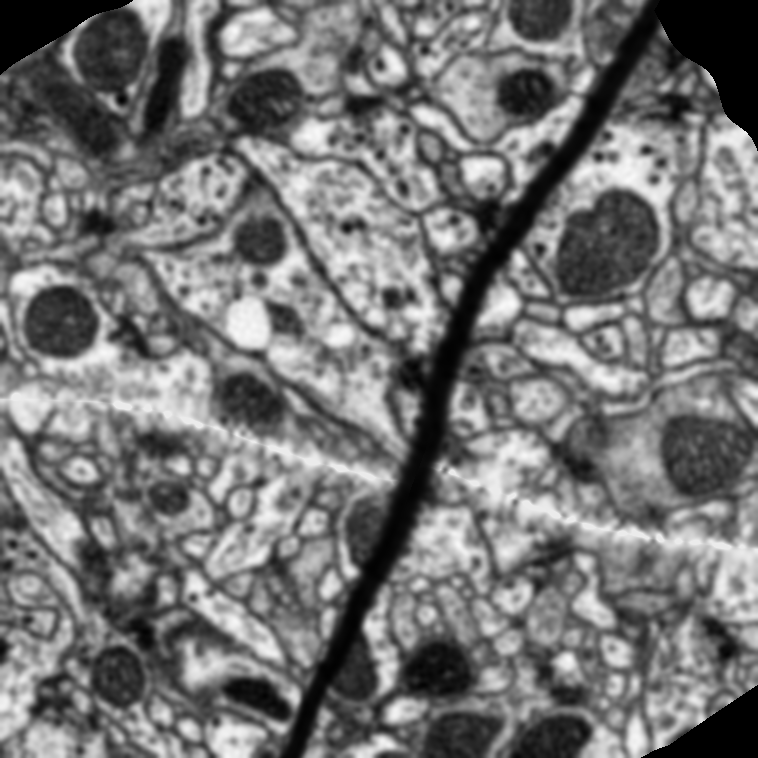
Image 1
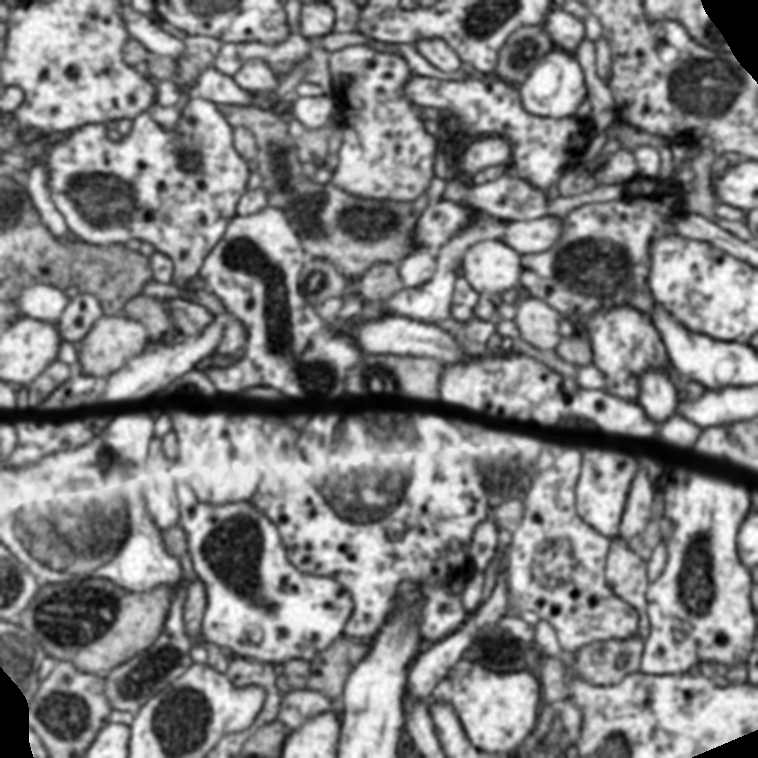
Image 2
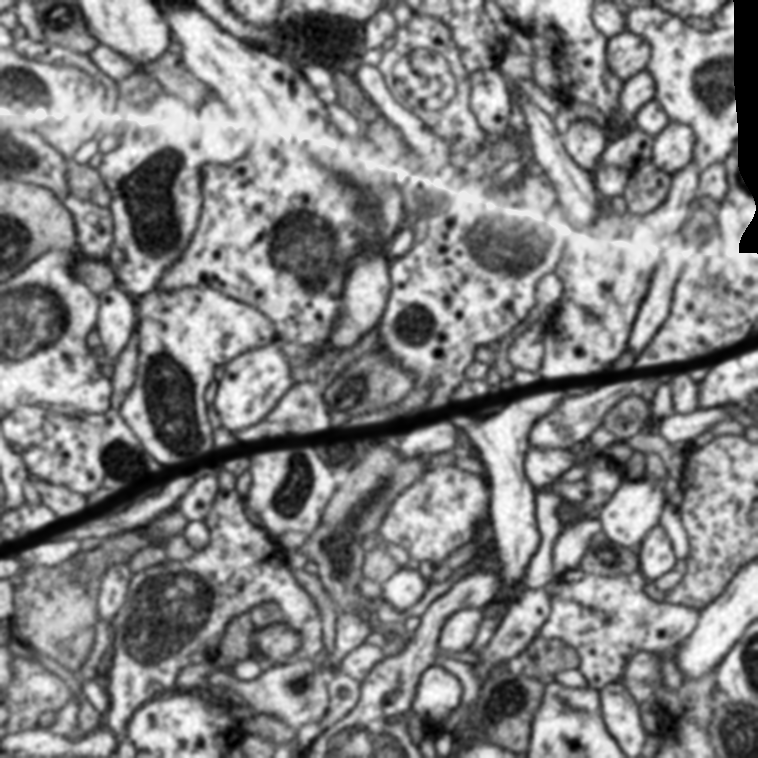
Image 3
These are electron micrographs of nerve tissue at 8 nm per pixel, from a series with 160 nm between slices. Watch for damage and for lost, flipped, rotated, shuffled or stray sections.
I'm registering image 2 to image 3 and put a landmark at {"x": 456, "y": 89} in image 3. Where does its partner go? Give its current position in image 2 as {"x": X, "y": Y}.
{"x": 586, "y": 534}

